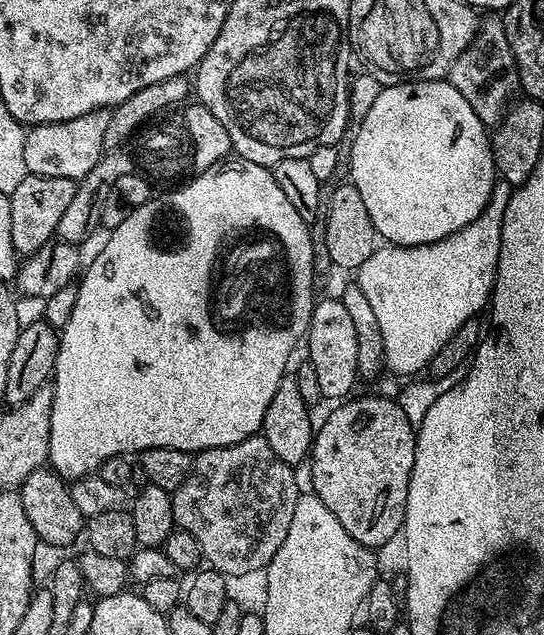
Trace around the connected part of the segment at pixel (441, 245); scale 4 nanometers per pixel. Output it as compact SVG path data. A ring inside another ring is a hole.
M496 181L487 207L465 228L437 240L433 244L420 246L380 245L361 264L357 271L357 284L365 292L365 300L373 307L373 313L381 327L383 361L386 369L395 374L415 376L426 371L430 362L442 346L463 324L476 317L479 309L488 305L491 289L495 286L497 260L501 252L501 224L505 216L505 204L509 204L513 187L508 182Z

